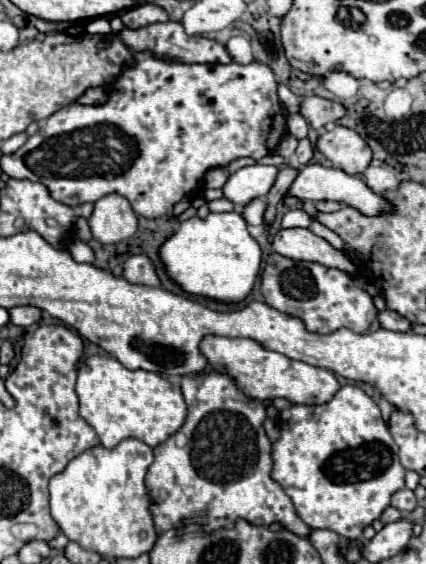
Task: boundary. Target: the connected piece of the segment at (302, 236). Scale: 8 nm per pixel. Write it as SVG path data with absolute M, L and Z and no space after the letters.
M307 228L279 230L273 238L273 250L291 260L311 260L327 268L339 268L351 276L357 274L357 266L349 254L335 250L327 240L315 236Z

